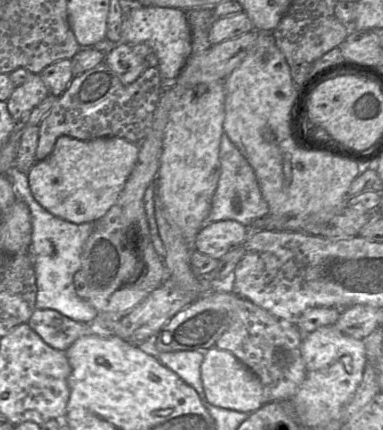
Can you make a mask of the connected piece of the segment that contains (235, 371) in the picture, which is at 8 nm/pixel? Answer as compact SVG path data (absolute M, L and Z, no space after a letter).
M215 346L206 350L200 373L206 399L211 405L248 413L263 405L263 388L259 378L230 352Z

